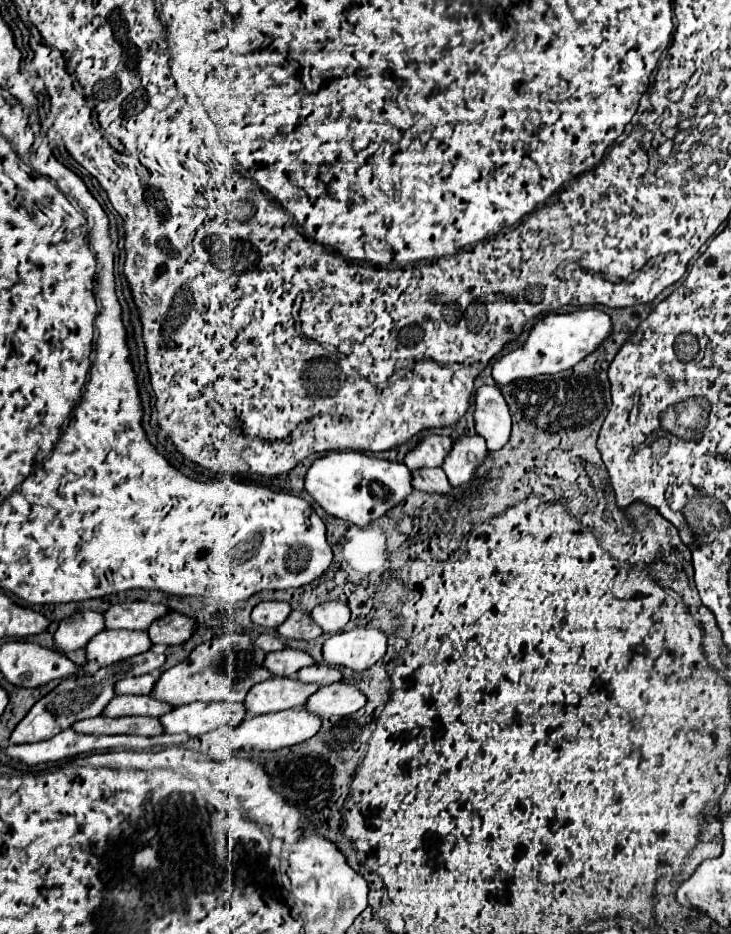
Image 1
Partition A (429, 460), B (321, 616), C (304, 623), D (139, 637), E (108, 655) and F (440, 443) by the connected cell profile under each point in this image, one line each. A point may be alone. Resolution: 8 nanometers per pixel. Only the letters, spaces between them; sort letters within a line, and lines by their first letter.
A F
B
C
D E

